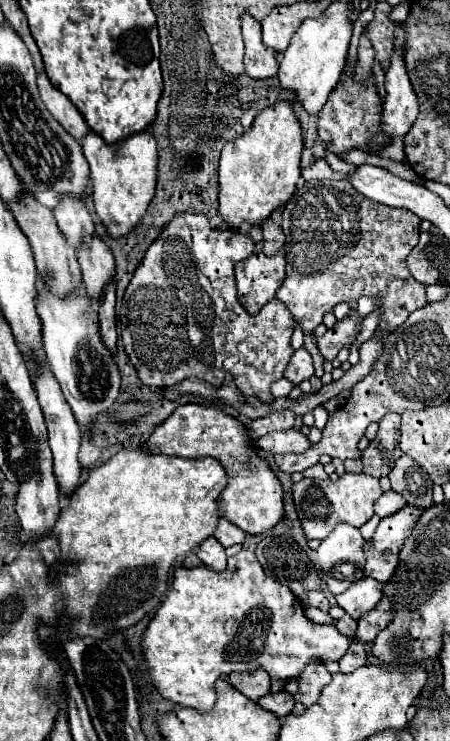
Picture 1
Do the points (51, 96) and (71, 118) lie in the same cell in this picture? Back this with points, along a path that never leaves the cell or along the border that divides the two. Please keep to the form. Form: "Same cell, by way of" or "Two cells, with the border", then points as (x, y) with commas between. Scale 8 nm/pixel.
Same cell, by way of (67, 109)

